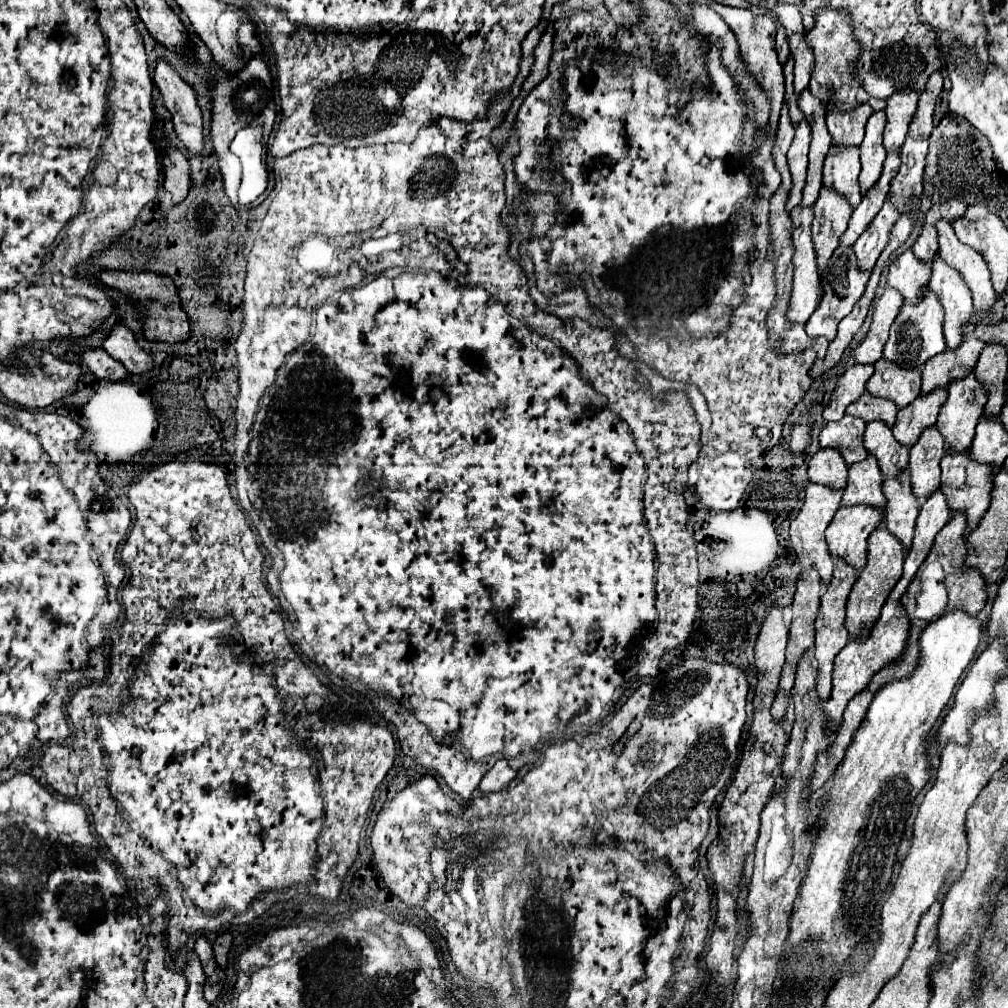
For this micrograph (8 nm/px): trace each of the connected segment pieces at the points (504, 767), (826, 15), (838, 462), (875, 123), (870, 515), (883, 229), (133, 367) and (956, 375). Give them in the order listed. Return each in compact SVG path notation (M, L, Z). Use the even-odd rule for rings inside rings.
M500 759L493 768L485 774L485 778L483 778L481 784L479 784L479 790L485 792L485 794L501 792L501 790L509 786L516 775L517 771L509 766L507 760Z
M821 10L817 14L817 24L815 28L807 34L807 42L809 42L809 48L813 50L815 54L815 68L811 72L811 80L809 80L809 90L815 98L821 100L823 106L829 106L829 104L835 104L839 110L853 110L855 106L861 106L861 104L869 104L873 110L883 110L885 108L885 100L875 100L871 98L861 82L853 76L853 64L855 64L855 58L859 56L859 44L855 42L853 34L851 34L851 16L841 12L841 10ZM827 80L847 80L849 82L849 90L845 90L845 84L843 90L829 90L831 84L827 84Z
M819 450L809 460L809 482L827 486L831 490L843 490L847 480L847 466L835 450Z
M873 112L873 116L867 122L867 132L865 132L865 140L859 146L861 150L861 174L859 174L859 186L861 186L861 194L865 196L875 182L881 176L883 170L883 162L885 162L885 150L881 144L883 138L883 126L885 126L885 112Z
M843 506L843 508L839 508L833 522L825 530L829 554L843 558L847 564L851 564L859 572L867 562L867 556L865 556L867 554L867 538L881 524L881 520L883 520L883 512L871 510L871 506Z
M887 198L883 210L875 216L871 226L861 234L859 242L855 242L855 246L853 246L853 252L857 256L857 266L861 270L867 270L867 272L873 270L879 254L883 252L883 246L887 246L887 242L889 242L895 220L899 220L899 214L895 214L895 210Z
M115 326L109 338L103 340L103 350L125 364L131 374L145 374L153 370L153 358L135 340L135 334L127 326Z
M969 336L963 340L963 346L959 350L951 352L945 350L943 354L931 358L931 362L923 368L923 388L921 394L929 394L937 388L947 388L953 380L961 380L969 376L975 370L977 358L983 350L983 342L979 342L975 336Z

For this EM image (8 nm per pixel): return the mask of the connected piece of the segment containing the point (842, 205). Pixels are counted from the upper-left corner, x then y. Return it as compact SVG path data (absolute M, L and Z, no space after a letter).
M825 186L821 188L821 194L813 206L813 224L811 224L819 276L823 274L831 254L839 246L839 236L847 230L851 212L853 210L847 206L847 202L843 202L843 198L839 198L839 194L827 190Z

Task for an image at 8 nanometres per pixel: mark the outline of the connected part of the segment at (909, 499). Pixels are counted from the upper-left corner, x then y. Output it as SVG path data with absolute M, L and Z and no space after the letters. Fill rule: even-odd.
M903 470L899 478L885 480L883 494L887 498L887 508L885 508L887 530L891 530L891 534L903 544L903 550L909 550L915 530L915 520L919 514L919 500L911 494L909 470Z

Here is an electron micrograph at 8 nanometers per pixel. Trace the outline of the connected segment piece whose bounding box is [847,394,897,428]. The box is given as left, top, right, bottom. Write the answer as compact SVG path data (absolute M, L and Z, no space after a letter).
M863 394L863 398L859 398L859 402L853 402L847 408L849 416L861 418L865 422L873 422L873 420L881 420L885 422L889 428L895 424L895 406L891 406L891 402L883 400L883 398L875 398L871 394Z

